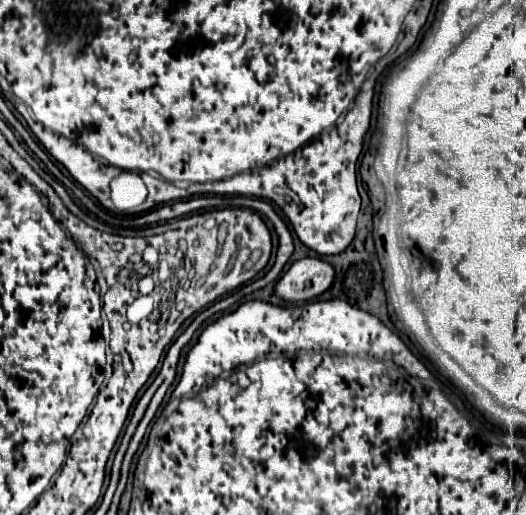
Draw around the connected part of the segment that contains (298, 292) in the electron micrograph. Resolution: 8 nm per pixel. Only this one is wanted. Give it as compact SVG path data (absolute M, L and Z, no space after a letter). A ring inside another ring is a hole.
M301 258L291 264L275 286L275 294L283 300L311 300L323 294L335 278L335 270L321 258Z

